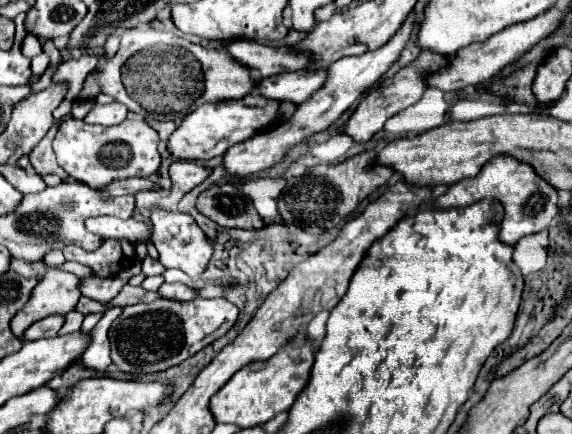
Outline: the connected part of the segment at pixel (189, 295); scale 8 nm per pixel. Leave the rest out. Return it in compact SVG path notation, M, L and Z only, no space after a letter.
M162 284L158 288L158 296L168 300L192 300L196 298L196 292L184 284Z

